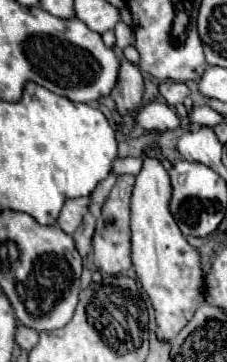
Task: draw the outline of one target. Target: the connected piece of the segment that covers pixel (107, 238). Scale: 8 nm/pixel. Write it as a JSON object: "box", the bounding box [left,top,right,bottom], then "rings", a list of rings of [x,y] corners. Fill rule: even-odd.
{"box":[94,175,134,275],"rings":[[[120,175],[114,189],[110,191],[108,201],[102,207],[100,223],[102,229],[96,229],[94,233],[94,263],[100,271],[118,275],[126,269],[130,269],[130,197],[132,197],[132,185],[134,175]]]}

